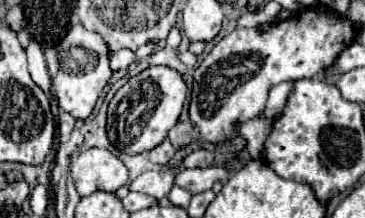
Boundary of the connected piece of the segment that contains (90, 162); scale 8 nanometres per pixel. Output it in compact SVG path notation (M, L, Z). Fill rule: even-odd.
M87 149L71 165L71 177L81 197L95 191L117 191L129 183L127 167L107 149Z

